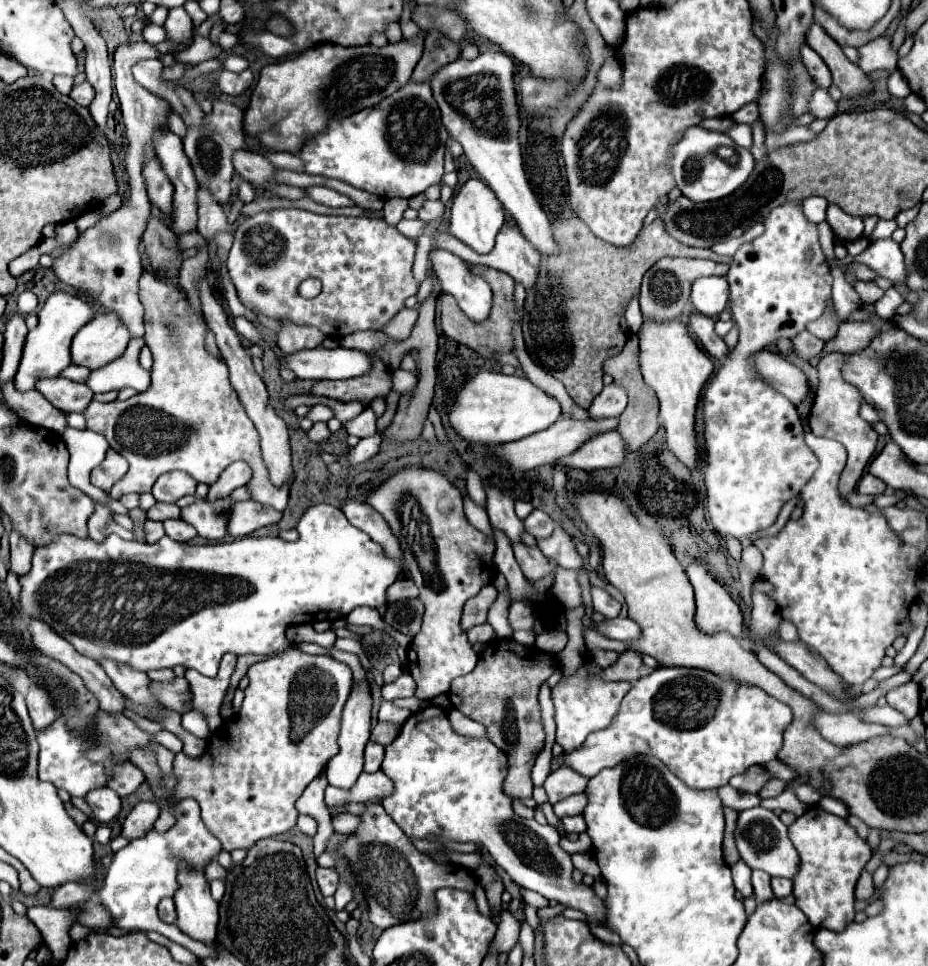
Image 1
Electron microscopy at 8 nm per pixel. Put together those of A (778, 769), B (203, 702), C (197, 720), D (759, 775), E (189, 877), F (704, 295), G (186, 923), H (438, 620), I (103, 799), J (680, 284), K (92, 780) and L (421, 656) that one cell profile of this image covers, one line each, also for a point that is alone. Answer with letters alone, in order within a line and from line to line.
A
B
C
D
E G
F
H L
I
J
K

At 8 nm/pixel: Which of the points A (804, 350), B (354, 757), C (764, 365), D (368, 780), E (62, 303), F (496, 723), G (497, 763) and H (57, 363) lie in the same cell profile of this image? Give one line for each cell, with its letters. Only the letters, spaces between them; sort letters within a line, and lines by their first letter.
A
B
C
D
E H
F
G

